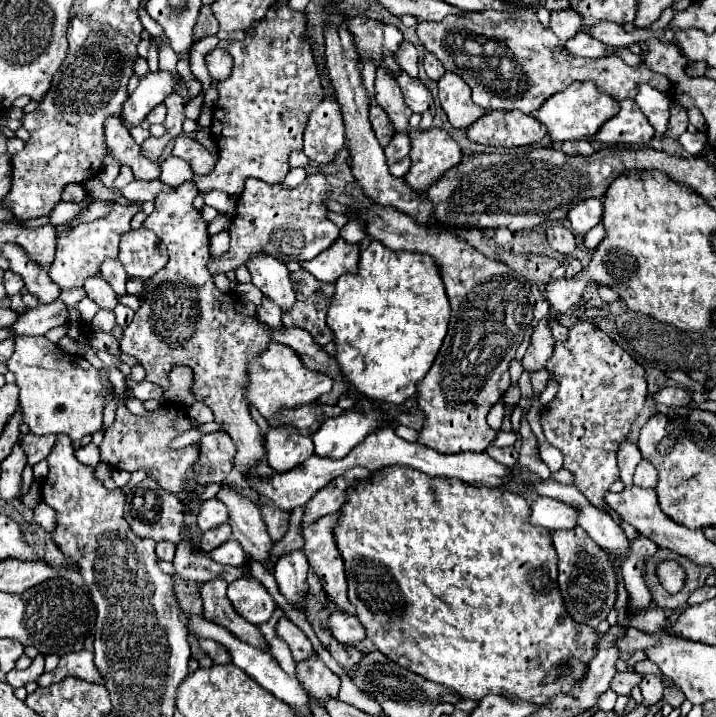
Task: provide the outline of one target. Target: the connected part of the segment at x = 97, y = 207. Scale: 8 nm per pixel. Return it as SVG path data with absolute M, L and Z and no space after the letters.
M96 200L96 202L92 202L92 204L88 206L88 210L86 210L84 214L80 214L80 216L74 218L74 220L78 220L78 222L90 222L90 220L98 220L98 218L106 216L108 212L110 212L108 200Z

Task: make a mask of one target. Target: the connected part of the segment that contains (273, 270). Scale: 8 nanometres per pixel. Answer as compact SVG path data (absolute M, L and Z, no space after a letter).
M252 256L246 262L246 268L250 270L252 284L262 290L268 298L272 298L282 310L288 310L294 306L294 290L290 286L290 276L286 264L280 260L274 260L272 256Z

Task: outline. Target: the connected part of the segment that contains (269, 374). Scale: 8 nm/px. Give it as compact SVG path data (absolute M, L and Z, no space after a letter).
M270 342L268 348L250 362L248 366L248 392L246 400L264 416L272 418L282 408L294 408L302 404L310 404L310 400L318 400L322 394L330 392L332 380L320 372L312 372L302 366L298 354L284 344Z

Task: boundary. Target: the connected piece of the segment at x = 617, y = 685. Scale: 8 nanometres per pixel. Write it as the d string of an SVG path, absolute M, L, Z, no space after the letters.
M618 672L610 682L610 690L614 690L616 694L628 696L630 690L640 684L640 680L642 680L642 676L638 672Z

